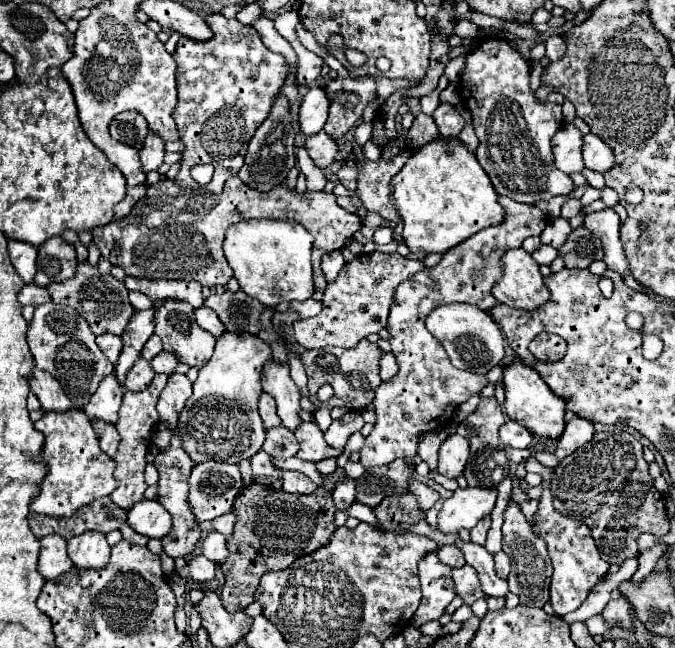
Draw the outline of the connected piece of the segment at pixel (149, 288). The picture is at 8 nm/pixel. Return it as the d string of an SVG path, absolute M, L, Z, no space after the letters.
M125 276L123 282L129 290L139 290L145 296L149 296L153 304L159 304L165 300L181 300L181 302L189 302L193 308L203 306L199 282L183 282L183 280L151 282L147 278L131 278L131 276Z

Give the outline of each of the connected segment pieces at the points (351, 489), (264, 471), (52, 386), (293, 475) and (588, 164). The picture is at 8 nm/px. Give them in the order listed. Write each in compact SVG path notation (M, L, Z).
M345 478L345 482L341 482L335 492L333 492L333 502L335 506L345 512L351 504L355 504L355 484L351 478Z
M259 450L253 458L251 458L251 468L255 476L269 476L273 474L273 464L271 464L271 456L267 456L265 450Z
M33 368L29 374L29 386L31 392L39 398L43 410L65 412L71 408L71 400L65 396L61 384L49 372Z
M283 472L281 476L283 490L289 494L311 494L317 490L317 486L301 472Z
M587 134L583 138L583 162L585 162L585 168L605 174L605 170L613 166L613 152L599 136Z

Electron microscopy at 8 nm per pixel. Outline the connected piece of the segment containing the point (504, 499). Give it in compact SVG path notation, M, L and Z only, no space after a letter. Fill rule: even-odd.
M481 398L481 404L477 406L477 410L473 414L469 414L457 428L457 432L471 442L471 456L469 456L469 462L465 466L465 478L467 478L469 486L495 488L499 492L495 510L491 512L491 528L489 528L489 536L487 536L487 542L485 542L485 548L491 554L497 554L501 550L503 510L505 510L505 506L511 498L515 470L521 462L525 462L531 456L529 450L511 450L511 448L503 446L503 442L499 442L499 426L503 426L503 422L505 422L505 416L503 416L497 400L495 398ZM493 448L497 448L497 450L493 450Z

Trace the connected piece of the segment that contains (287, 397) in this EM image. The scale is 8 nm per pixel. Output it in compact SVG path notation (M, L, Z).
M267 362L267 366L263 368L261 382L263 382L263 392L267 392L275 398L277 414L279 414L283 426L293 432L301 422L301 418L299 418L301 392L289 376L289 366L279 366L277 362Z

